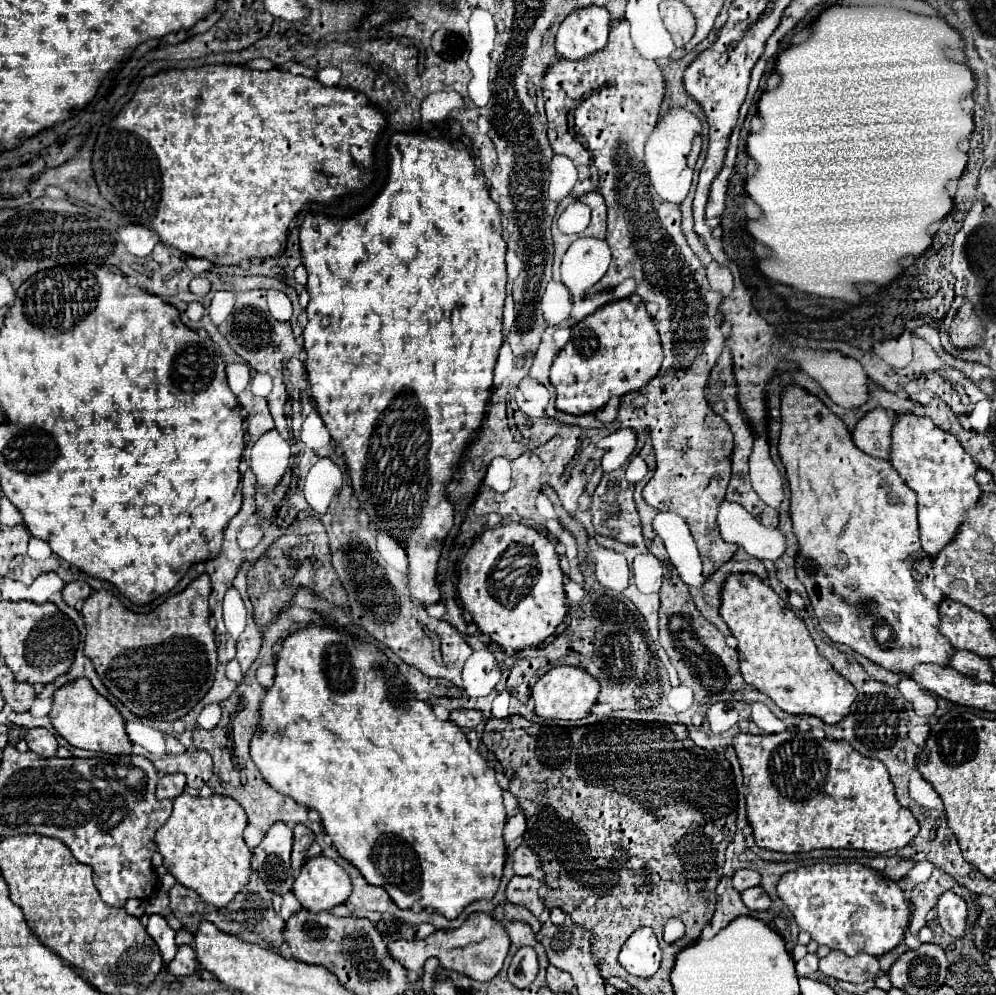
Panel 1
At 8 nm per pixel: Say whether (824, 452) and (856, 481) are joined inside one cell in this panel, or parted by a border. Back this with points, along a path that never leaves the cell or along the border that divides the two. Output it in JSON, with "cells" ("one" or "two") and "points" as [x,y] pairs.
{"cells":"one","points":[[838,467]]}

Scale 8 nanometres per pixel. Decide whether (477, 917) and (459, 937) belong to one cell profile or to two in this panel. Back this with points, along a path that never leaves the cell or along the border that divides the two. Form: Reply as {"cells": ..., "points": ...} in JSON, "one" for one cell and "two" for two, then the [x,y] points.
{"cells":"one","points":[[469,930]]}

